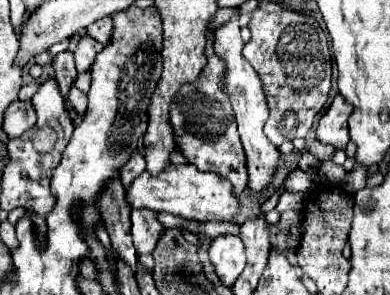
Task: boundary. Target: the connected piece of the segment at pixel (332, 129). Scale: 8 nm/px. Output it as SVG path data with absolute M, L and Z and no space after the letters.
M334 97L328 111L320 117L316 139L324 145L332 145L334 149L346 149L348 145L348 115L352 113L352 107L344 103L344 99Z

